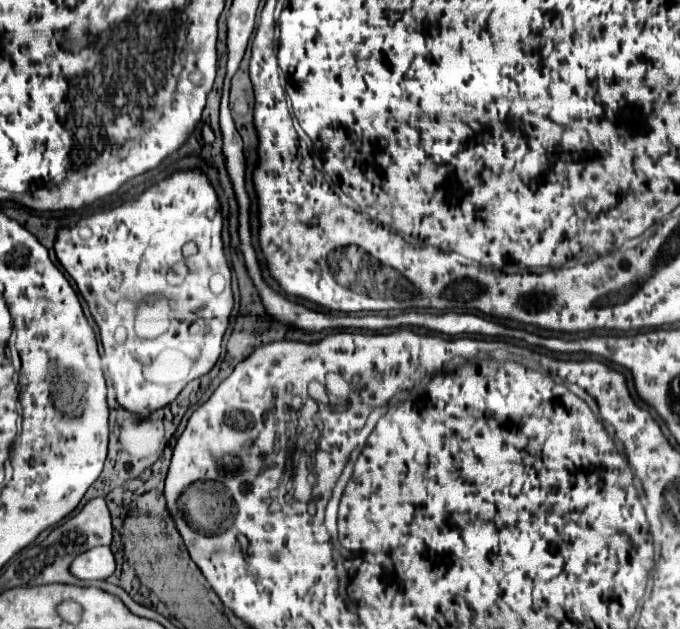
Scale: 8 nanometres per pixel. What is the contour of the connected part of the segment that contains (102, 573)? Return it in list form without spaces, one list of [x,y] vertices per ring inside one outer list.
[[[110,546],[92,548],[72,562],[72,574],[80,580],[104,580],[116,570],[116,560]]]

